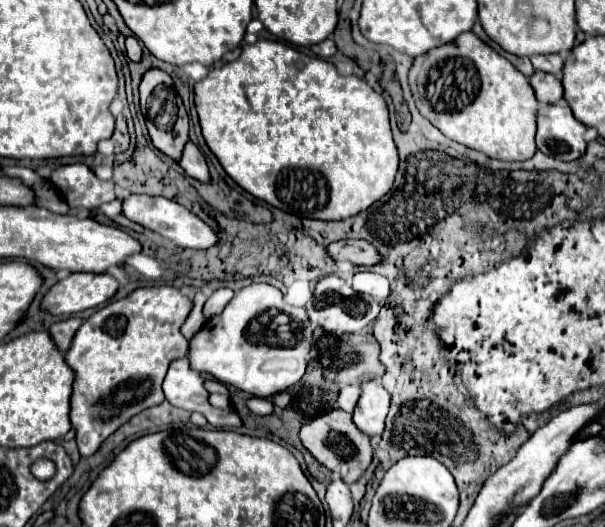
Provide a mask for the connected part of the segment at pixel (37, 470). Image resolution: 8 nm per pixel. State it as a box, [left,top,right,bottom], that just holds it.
[33,460,55,480]

